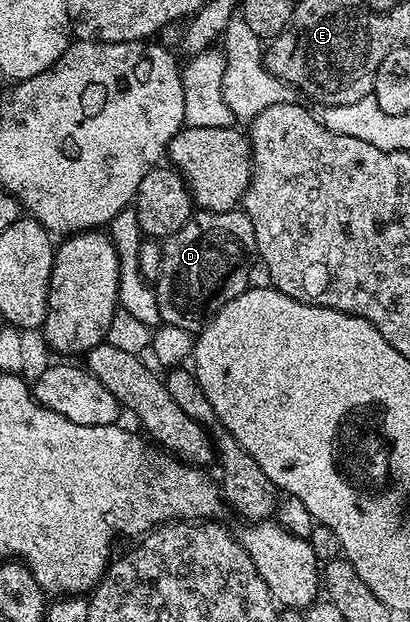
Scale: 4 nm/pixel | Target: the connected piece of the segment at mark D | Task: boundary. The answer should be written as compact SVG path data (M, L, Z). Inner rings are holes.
M239 208L225 213L197 212L177 233L163 242L160 250L160 270L154 275L154 288L158 299L158 311L165 325L184 328L190 334L197 334L208 320L230 299L242 295L249 288L248 260L256 253L254 223Z

